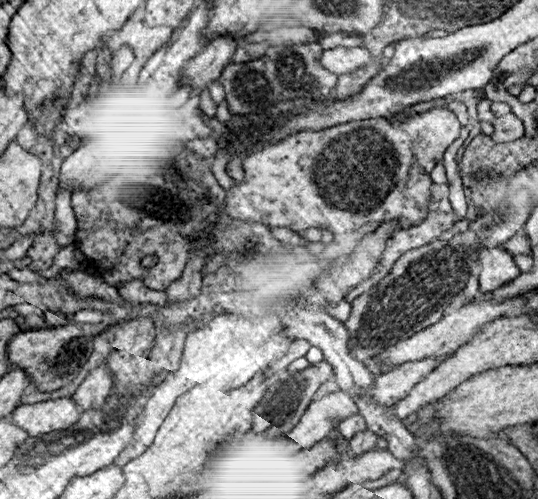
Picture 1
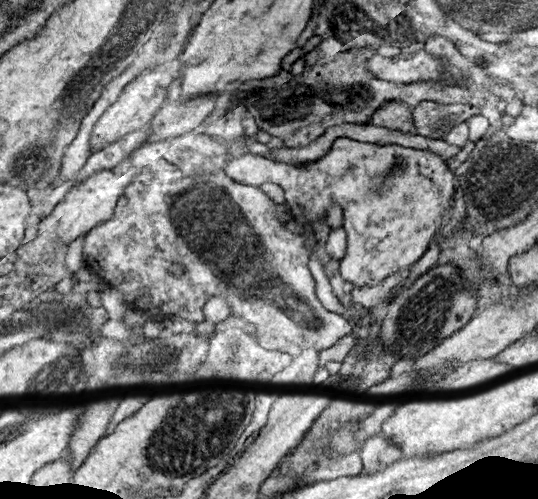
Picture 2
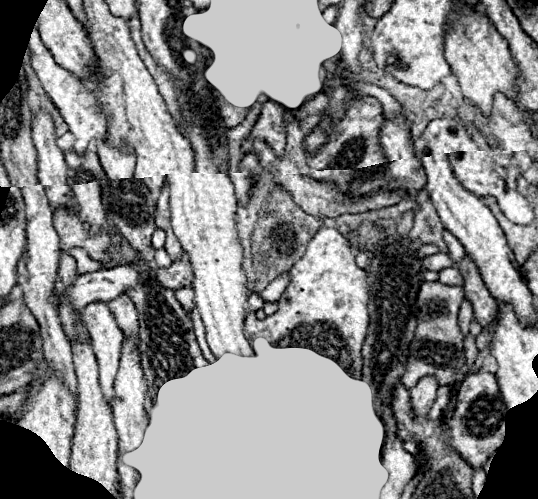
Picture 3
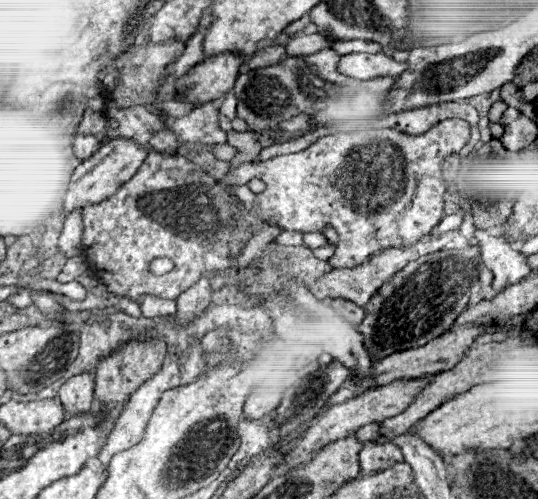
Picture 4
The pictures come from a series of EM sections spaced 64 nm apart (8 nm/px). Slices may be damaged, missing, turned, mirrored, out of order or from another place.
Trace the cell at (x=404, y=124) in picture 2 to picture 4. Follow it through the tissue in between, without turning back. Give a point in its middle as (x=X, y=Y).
(x=371, y=95)

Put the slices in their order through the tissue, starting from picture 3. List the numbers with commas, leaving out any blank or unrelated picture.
3, 1, 4, 2

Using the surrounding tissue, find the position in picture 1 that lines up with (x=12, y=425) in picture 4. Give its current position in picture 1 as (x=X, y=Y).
(x=24, y=430)

